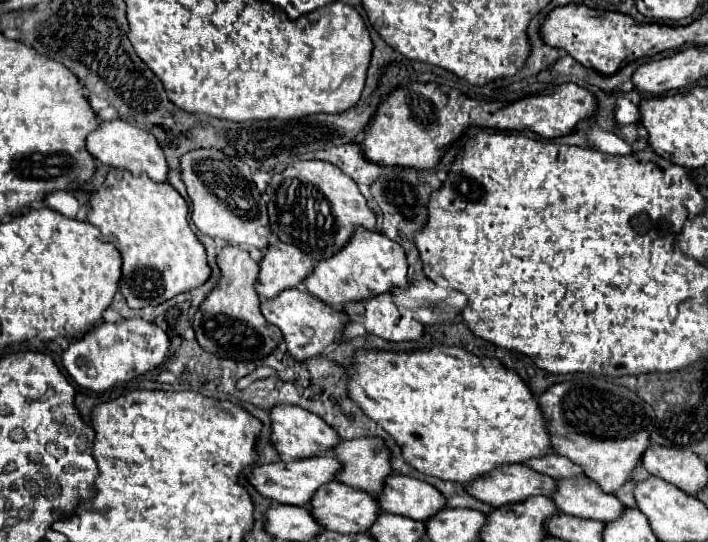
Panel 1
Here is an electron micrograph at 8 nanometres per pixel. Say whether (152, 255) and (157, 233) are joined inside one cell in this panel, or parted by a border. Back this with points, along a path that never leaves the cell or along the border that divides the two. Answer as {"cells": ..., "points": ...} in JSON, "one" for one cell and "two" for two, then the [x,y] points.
{"cells":"one","points":[[153,244]]}

